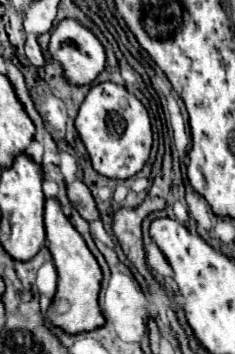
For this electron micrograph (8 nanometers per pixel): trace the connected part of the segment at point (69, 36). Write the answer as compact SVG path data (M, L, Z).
M74 18L62 20L50 38L50 52L64 66L64 76L72 84L90 84L106 66L102 42Z

